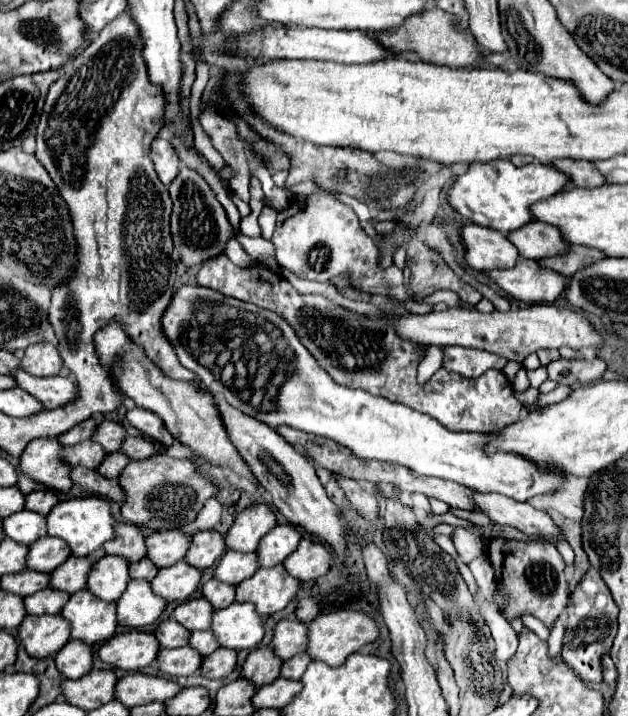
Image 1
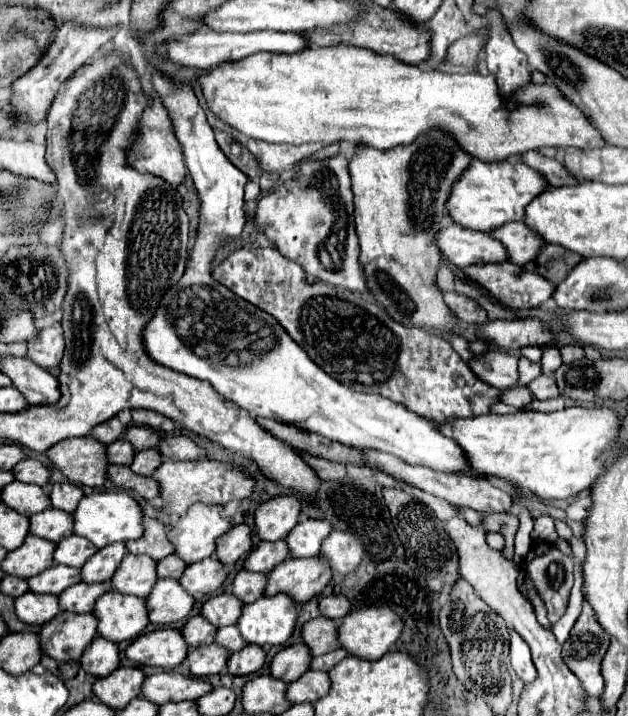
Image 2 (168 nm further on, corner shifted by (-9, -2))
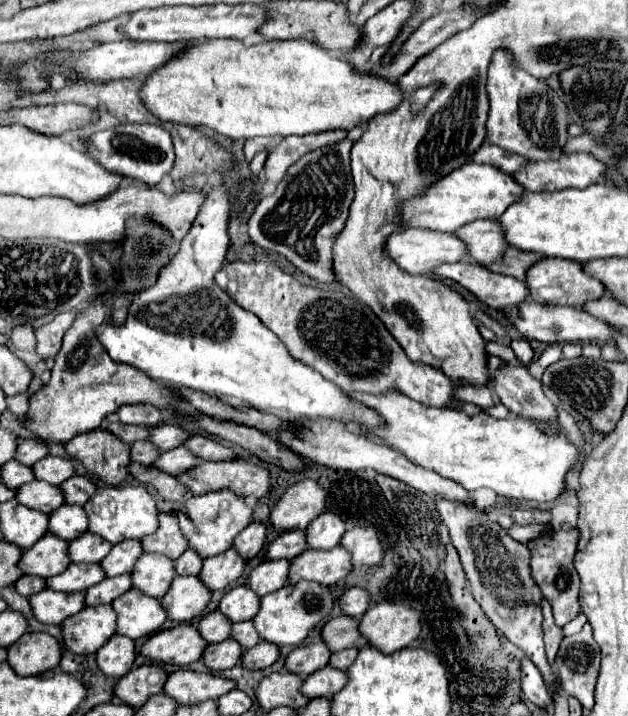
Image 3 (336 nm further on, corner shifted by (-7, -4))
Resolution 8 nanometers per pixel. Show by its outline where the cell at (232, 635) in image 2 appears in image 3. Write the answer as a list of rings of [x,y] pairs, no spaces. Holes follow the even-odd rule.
[[[252,620],[236,622],[236,624],[232,626],[232,638],[238,640],[244,650],[248,650],[248,648],[252,648],[252,646],[256,646],[256,644],[260,642],[260,636],[258,636]]]

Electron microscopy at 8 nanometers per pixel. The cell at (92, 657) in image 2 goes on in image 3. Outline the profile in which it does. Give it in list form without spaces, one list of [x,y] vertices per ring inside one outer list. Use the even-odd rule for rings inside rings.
[[[120,634],[112,636],[112,640],[108,640],[108,644],[104,644],[98,650],[98,658],[96,658],[100,670],[112,678],[122,678],[124,674],[128,674],[134,666],[134,660],[136,660],[134,640]]]

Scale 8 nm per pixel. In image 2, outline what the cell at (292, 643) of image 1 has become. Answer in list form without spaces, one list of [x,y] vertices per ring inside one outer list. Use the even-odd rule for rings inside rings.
[[[324,616],[308,620],[302,626],[300,636],[302,636],[302,642],[310,650],[310,656],[322,656],[322,654],[338,648],[336,622],[330,618],[324,618]]]

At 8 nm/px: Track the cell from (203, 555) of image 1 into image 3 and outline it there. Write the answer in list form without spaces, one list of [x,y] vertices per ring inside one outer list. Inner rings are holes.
[[[254,520],[248,528],[244,528],[244,532],[240,532],[240,536],[236,536],[236,544],[234,548],[244,556],[244,558],[254,558],[266,542],[266,524]]]

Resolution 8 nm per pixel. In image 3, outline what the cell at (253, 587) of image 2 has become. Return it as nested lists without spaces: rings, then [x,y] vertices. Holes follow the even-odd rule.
[[[266,560],[252,570],[248,586],[254,588],[258,596],[266,596],[270,592],[280,590],[286,584],[288,570],[290,570],[290,560]]]

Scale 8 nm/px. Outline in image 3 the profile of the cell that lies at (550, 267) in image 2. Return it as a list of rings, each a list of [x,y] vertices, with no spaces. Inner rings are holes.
[[[506,248],[502,254],[502,260],[496,264],[498,270],[508,272],[510,276],[524,280],[524,270],[528,270],[530,264],[534,264],[536,260],[542,260],[544,256],[536,256],[534,252],[520,252],[516,248]]]

